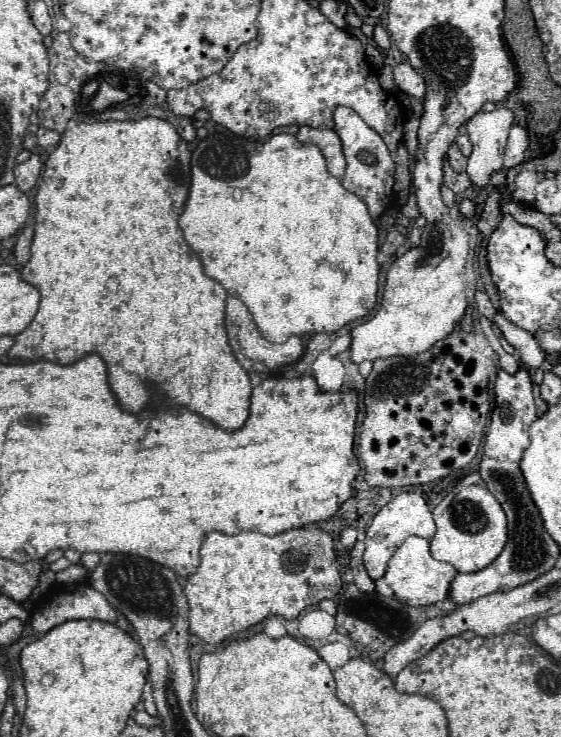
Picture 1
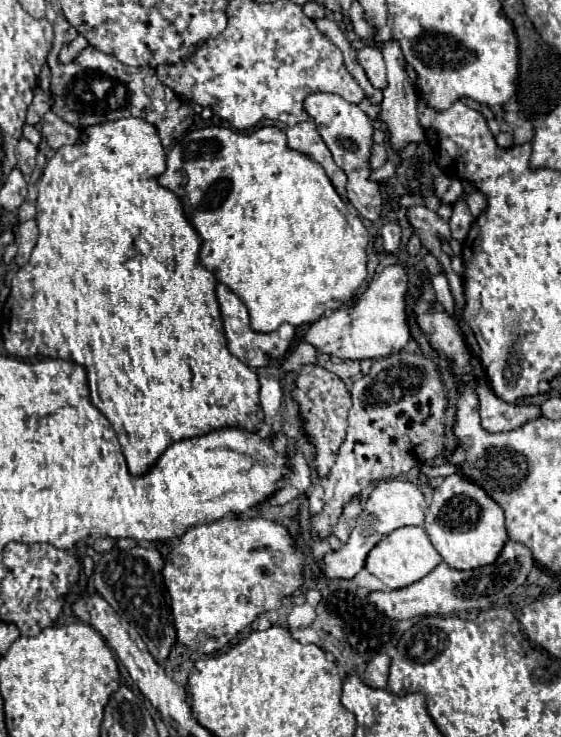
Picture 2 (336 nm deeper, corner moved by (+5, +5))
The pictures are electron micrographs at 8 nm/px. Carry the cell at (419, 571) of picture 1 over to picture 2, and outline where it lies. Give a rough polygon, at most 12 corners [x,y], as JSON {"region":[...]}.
{"region":[[401,527],[371,549],[365,569],[387,589],[443,561],[423,527]]}

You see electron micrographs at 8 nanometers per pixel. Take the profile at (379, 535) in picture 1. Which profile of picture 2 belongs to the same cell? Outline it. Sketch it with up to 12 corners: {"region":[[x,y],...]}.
{"region":[[379,481],[349,541],[325,557],[325,577],[353,579],[391,531],[423,525],[425,497]]}

